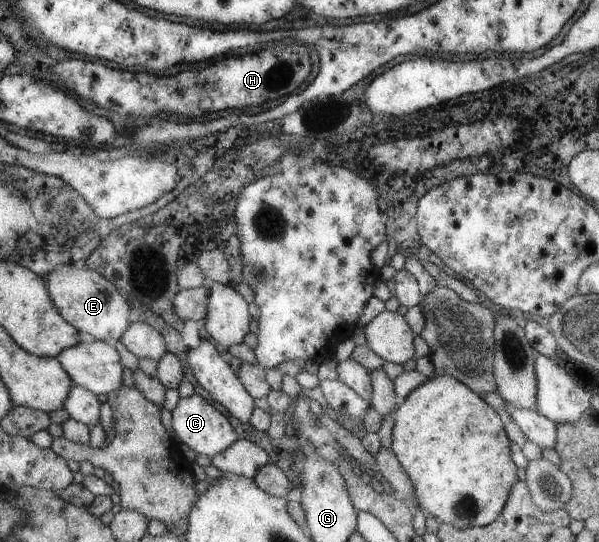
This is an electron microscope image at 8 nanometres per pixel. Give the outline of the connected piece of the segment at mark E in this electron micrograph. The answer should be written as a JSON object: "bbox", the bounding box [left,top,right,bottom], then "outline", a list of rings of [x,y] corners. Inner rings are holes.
{"bbox":[42,264,129,343],"outline":[[[63,264],[52,269],[42,279],[60,316],[81,336],[112,343],[120,340],[122,333],[128,329],[129,300],[122,297],[121,292],[98,273],[88,271],[84,265],[76,267]]]}

